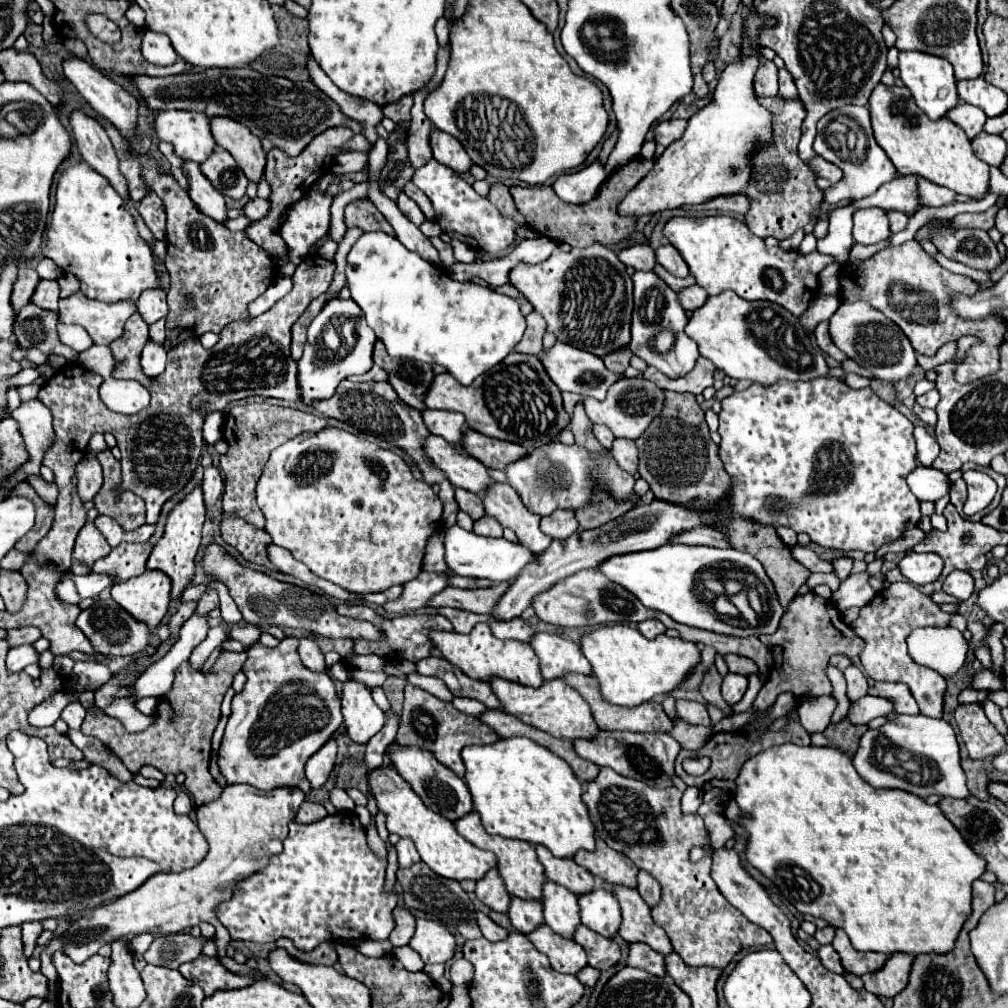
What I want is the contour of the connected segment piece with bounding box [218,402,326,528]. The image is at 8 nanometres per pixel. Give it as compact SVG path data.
M268 402L262 404L244 404L232 406L226 414L224 424L224 442L228 444L228 452L220 454L218 468L224 472L224 496L222 496L222 510L226 514L238 514L238 518L246 520L256 528L264 528L264 514L256 504L256 480L262 474L262 468L274 448L284 444L286 440L302 434L302 432L318 432L326 428L326 420L318 418L310 412L302 412L296 408L272 406Z

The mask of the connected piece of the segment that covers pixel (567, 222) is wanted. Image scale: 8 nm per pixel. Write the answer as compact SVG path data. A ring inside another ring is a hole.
M642 158L628 162L626 166L618 168L614 174L610 174L606 178L598 196L592 198L592 202L584 202L584 204L562 202L554 194L552 186L530 186L530 188L510 186L510 194L514 198L518 212L526 218L526 224L540 236L546 236L554 242L578 246L578 248L586 248L594 242L602 242L606 246L620 246L634 234L638 218L636 216L620 216L618 204L650 172L650 168L652 168L652 162L642 160Z

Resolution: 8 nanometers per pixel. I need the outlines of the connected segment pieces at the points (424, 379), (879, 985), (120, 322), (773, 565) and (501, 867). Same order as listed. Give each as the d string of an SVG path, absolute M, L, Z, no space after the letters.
M378 340L374 346L374 364L388 372L388 382L398 398L416 410L424 410L424 392L428 390L434 372L430 364L412 360L394 360L386 354L384 344Z
M890 954L888 962L886 962L886 966L882 966L882 970L862 976L864 988L876 996L894 998L908 984L912 960L914 958L910 954Z
M82 290L74 292L68 298L60 300L60 322L62 324L78 324L82 326L94 344L110 344L122 336L126 320L136 314L136 302L98 302L94 298L86 298Z
M732 516L730 518L730 524L728 526L720 526L720 530L724 534L728 534L730 538L730 544L736 548L736 550L742 550L742 552L748 552L750 556L758 558L768 574L768 578L772 580L774 588L776 588L776 594L778 594L778 600L780 604L784 606L784 612L788 610L788 604L792 602L792 598L796 596L798 588L806 582L806 578L810 576L810 570L806 570L806 566L798 564L798 560L792 558L792 552L790 548L778 538L776 530L770 528L770 526L762 526L762 524L752 524L744 518L738 518L738 516Z
M470 812L458 820L454 820L454 826L458 830L460 836L464 836L468 842L472 842L474 846L482 848L482 850L490 850L496 854L498 858L498 872L500 872L500 878L504 880L506 884L506 890L512 894L512 896L520 896L520 898L534 898L534 900L540 900L542 896L542 884L546 882L546 876L544 876L544 866L538 862L536 858L536 852L534 852L534 846L526 846L526 842L510 842L510 838L498 838L498 836L490 836L486 834L486 830L482 830L482 824L480 824L480 818L476 812Z

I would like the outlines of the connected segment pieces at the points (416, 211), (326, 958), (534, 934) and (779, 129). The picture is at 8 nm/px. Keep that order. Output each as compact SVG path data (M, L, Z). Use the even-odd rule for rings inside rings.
M400 194L400 196L398 196L398 208L400 208L400 212L402 212L410 222L414 222L416 226L420 226L420 224L426 220L426 216L424 216L422 210L418 208L418 204L416 204L412 198L408 198L406 194Z
M278 938L276 940L276 946L278 948L286 948L294 958L302 960L302 962L312 962L312 964L326 964L326 966L332 966L338 956L336 956L336 950L330 942L322 942L320 946L316 946L314 950L310 952L304 952L304 950L298 950L294 946L294 942L290 942L290 938Z
M546 924L536 926L526 936L540 952L544 952L550 958L550 964L556 972L576 974L580 968L588 964L586 952L582 950L582 946L578 946L574 940L562 938L560 934L550 930Z
M778 96L758 100L762 102L762 106L766 106L766 110L772 112L774 144L762 146L754 156L754 172L750 178L750 186L746 188L746 194L752 200L750 210L746 214L746 224L752 234L760 238L774 236L776 240L784 240L812 220L814 212L818 212L824 204L824 192L816 186L816 178L808 170L808 166L798 158L800 124L806 116L802 102L782 100Z

